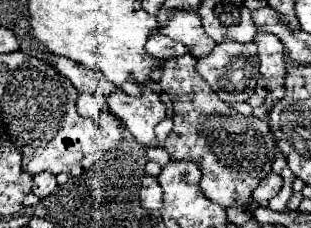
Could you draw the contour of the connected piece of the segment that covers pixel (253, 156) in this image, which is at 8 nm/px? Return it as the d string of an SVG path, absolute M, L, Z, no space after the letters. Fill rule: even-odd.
M192 54L164 62L160 88L174 102L174 128L164 144L170 160L192 160L202 172L200 190L212 202L224 208L234 202L250 204L252 190L272 172L276 156L268 122L256 116L242 116L232 106L224 104L196 72L196 58Z

